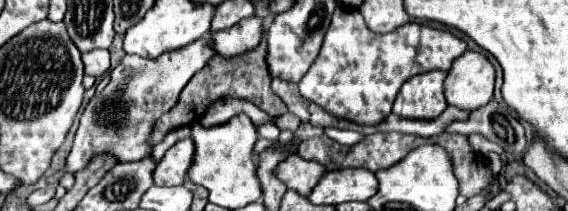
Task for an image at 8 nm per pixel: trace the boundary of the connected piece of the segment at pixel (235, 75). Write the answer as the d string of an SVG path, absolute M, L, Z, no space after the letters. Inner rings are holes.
M262 37L260 45L256 49L250 49L248 53L242 53L242 55L236 55L236 57L220 57L220 55L212 57L212 61L208 61L208 65L204 69L200 69L190 79L190 83L184 87L176 107L158 119L156 129L152 131L150 143L152 145L160 143L166 137L166 133L170 133L176 127L196 123L206 113L206 109L220 97L236 97L236 99L250 101L272 117L284 115L288 109L286 109L284 101L280 97L276 97L270 89L270 79L272 77L268 73L268 65L266 65L264 57L266 57L266 37Z

